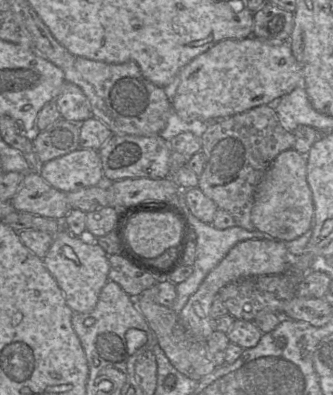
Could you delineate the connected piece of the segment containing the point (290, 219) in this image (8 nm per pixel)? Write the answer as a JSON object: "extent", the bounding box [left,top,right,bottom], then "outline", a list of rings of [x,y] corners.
{"extent":[251,148,314,241],"outline":[[[294,148],[281,151],[270,163],[254,192],[251,220],[255,228],[282,241],[293,240],[304,234],[310,226],[314,228],[314,204],[312,191],[307,182],[307,153],[301,154]]]}

